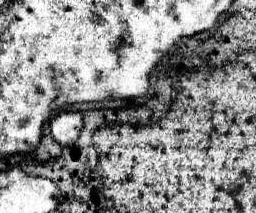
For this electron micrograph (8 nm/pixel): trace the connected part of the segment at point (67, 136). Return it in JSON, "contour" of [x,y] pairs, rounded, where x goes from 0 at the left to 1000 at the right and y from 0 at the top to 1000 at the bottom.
{"contour":[[[246,526],[199,573],[199,629],[230,676],[293,667],[316,601],[324,601],[324,526]]]}

